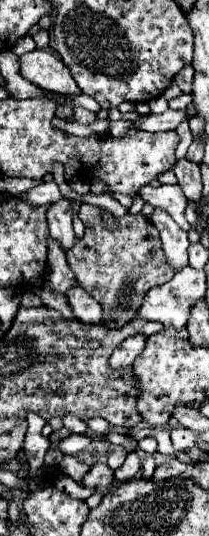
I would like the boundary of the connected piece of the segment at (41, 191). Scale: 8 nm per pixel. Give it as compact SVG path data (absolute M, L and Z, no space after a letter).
M42 182L24 194L28 196L30 204L52 204L60 200L60 188L56 182Z

